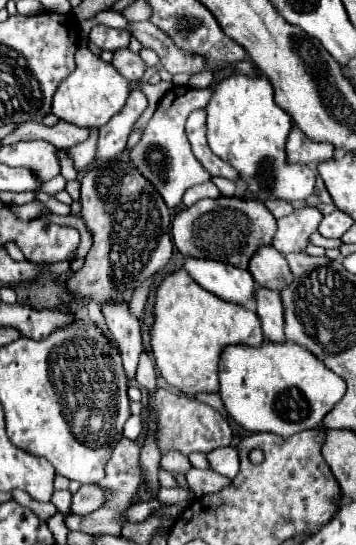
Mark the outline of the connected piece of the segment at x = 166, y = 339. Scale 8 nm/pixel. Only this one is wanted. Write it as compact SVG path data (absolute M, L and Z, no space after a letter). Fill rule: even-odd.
M184 270L168 274L156 292L156 320L152 326L152 354L162 378L186 396L218 392L218 360L226 346L260 346L264 342L260 318L244 306L230 306L198 290Z

